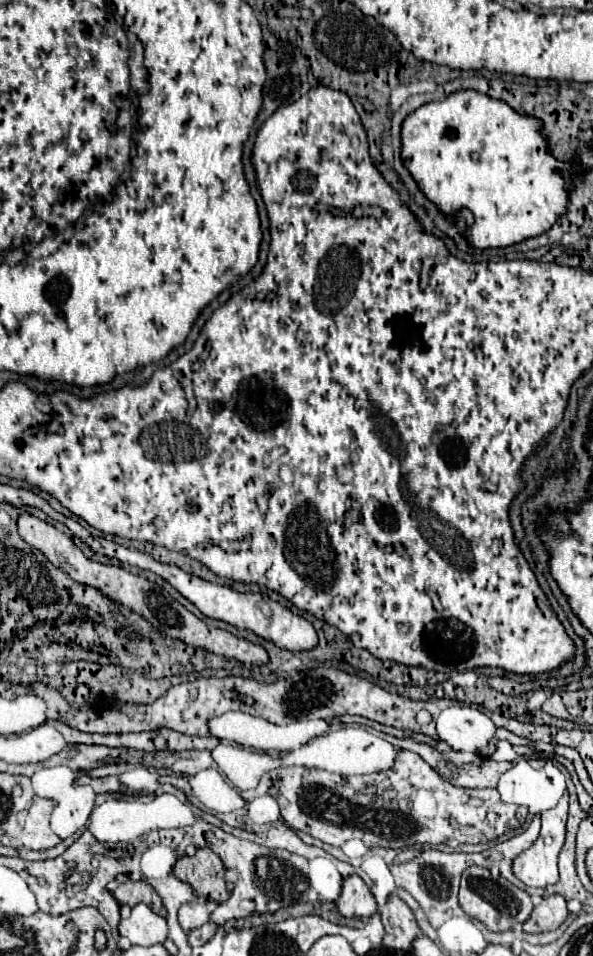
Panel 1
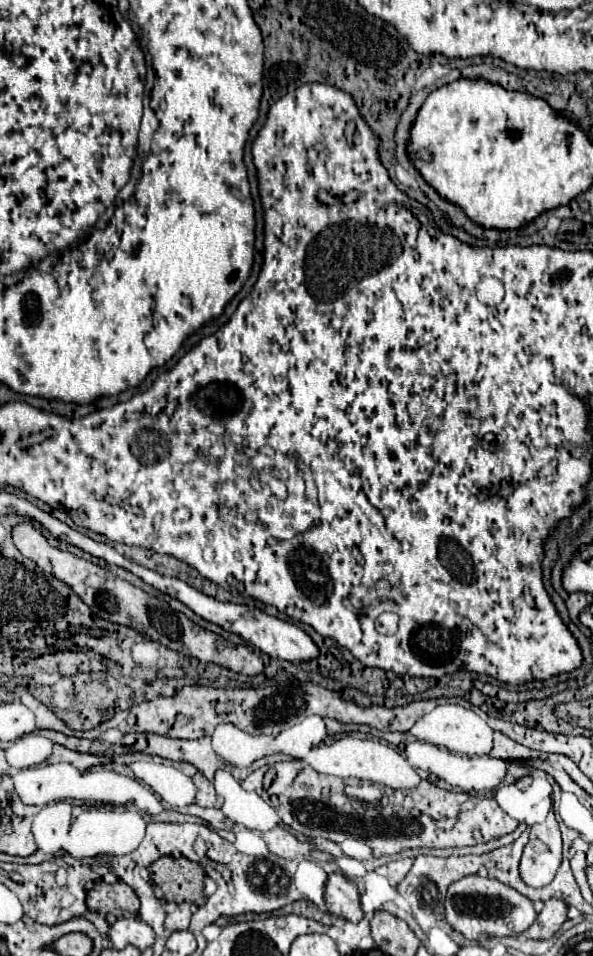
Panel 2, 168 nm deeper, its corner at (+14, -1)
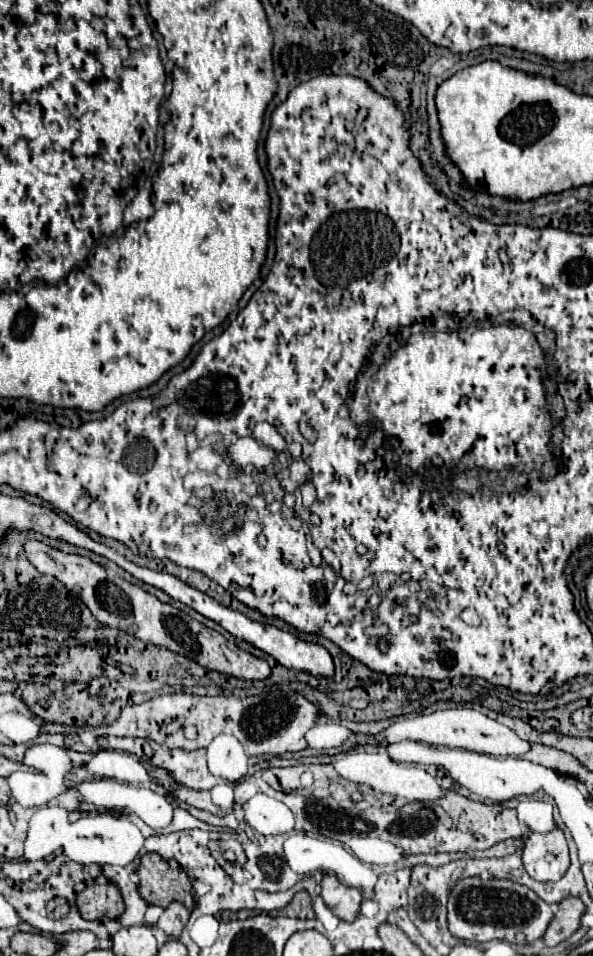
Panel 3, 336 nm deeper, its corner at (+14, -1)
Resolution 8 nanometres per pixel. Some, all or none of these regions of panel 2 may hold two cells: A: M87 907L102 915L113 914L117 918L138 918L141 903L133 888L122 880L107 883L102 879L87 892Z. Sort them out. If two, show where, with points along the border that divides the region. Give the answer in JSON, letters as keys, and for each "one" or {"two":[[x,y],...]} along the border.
{"A":"one"}

